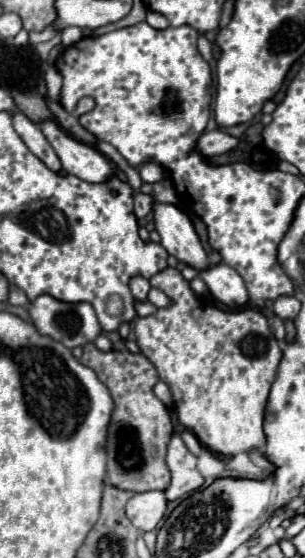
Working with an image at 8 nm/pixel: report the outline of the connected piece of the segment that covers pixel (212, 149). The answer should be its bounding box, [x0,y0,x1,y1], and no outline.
[195,130,239,156]

